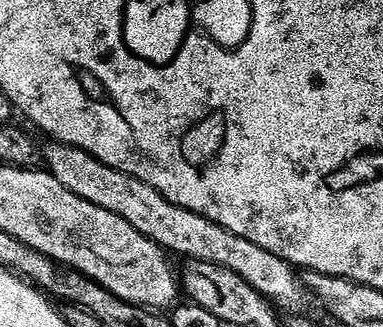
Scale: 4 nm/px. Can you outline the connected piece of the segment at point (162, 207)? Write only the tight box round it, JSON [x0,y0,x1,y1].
[42,144,304,307]

